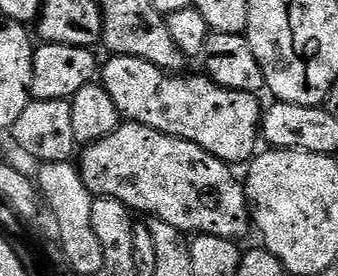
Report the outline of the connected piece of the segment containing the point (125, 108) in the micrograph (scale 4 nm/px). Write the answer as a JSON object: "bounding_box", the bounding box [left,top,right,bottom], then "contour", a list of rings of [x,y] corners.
{"bounding_box":[99,55,263,166],"contour":[[[110,55],[107,60],[100,65],[99,84],[111,94],[111,102],[126,121],[195,142],[195,146],[230,166],[248,165],[258,155],[257,143],[263,140],[263,104],[254,93],[227,90],[205,74],[170,74],[143,58]]]}

